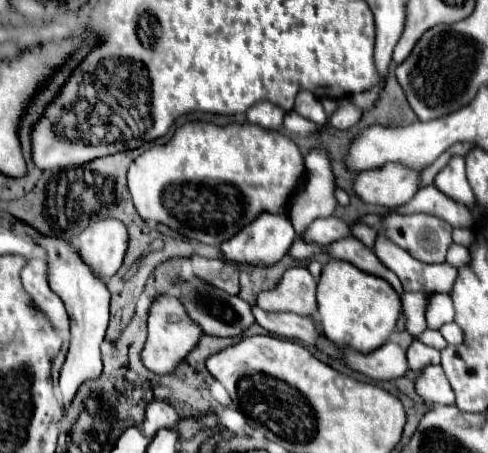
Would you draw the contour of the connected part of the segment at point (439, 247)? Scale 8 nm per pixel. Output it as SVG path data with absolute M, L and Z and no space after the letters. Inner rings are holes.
M383 214L379 226L375 228L379 236L389 238L403 250L407 250L413 258L421 262L445 262L445 252L451 246L451 224L447 224L443 218L437 218L433 214Z

